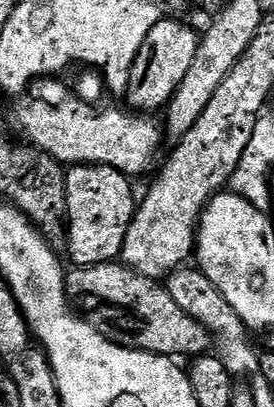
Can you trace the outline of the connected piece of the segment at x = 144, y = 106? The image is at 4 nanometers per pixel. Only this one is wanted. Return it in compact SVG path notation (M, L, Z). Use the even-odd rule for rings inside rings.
M160 17L157 24L153 24L153 28L149 28L149 36L145 36L145 44L141 44L141 48L137 52L137 60L133 60L133 68L129 76L129 84L125 101L128 102L132 111L138 112L143 116L151 116L156 112L162 111L171 102L171 97L177 92L177 88L181 88L181 80L185 80L189 67L193 64L193 56L197 56L197 50L200 43L200 35L195 35L195 30L191 26L186 26L183 22L178 22L175 18Z

